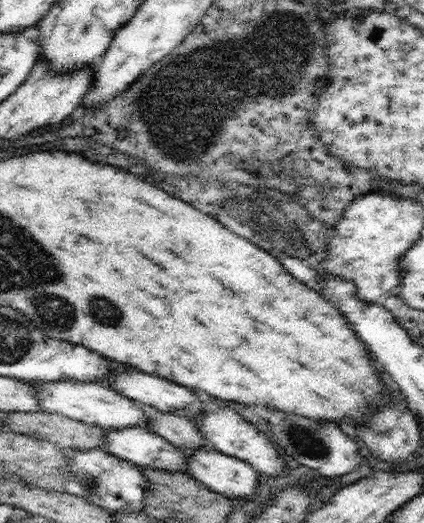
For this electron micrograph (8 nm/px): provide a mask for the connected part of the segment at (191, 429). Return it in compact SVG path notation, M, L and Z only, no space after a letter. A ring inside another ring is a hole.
M151 406L146 407L145 411L148 414L147 428L151 432L165 437L178 449L189 453L190 450L197 450L204 445L209 445L192 419L167 414Z

